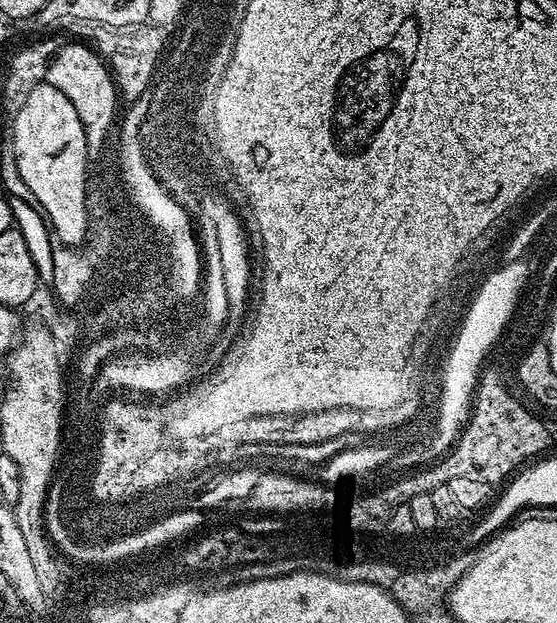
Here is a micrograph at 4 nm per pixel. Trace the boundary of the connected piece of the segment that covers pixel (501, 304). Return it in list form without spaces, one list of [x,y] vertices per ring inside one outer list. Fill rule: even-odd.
[[[515,266],[503,269],[497,276],[493,276],[485,288],[479,294],[479,300],[475,302],[469,320],[463,328],[463,334],[459,338],[459,344],[455,348],[455,354],[451,358],[449,364],[449,372],[447,372],[447,384],[445,384],[445,398],[443,398],[443,414],[441,414],[441,434],[439,434],[439,444],[451,448],[458,439],[464,424],[470,413],[470,404],[472,403],[474,392],[478,387],[478,380],[481,376],[484,360],[492,347],[496,347],[499,339],[495,337],[495,332],[499,330],[499,326],[503,324],[503,320],[507,318],[515,296],[517,296],[517,288],[521,286],[523,280],[523,270],[516,269]],[[473,326],[487,326],[483,330],[473,330]],[[475,332],[489,332],[489,334],[475,334]]]

